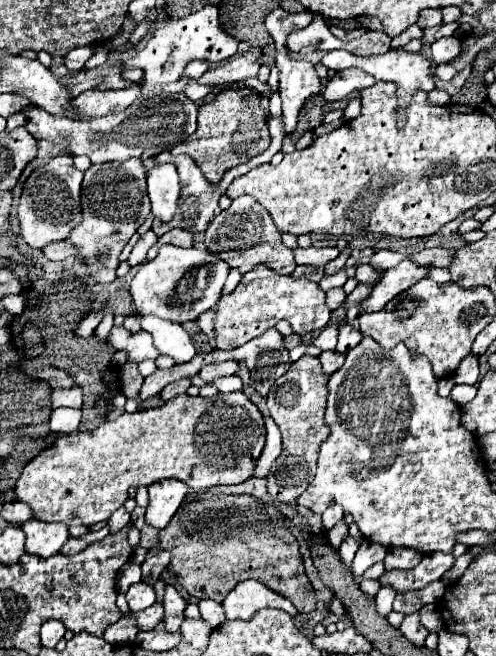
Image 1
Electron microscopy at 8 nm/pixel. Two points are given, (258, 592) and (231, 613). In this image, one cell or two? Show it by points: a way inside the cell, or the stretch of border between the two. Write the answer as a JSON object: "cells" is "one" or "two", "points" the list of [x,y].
{"cells":"one","points":[[243,601]]}

